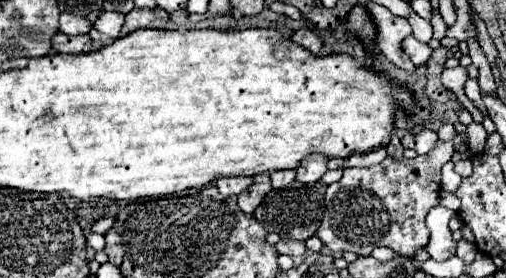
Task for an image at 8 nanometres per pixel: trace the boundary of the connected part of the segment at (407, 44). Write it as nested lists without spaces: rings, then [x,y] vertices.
[[[409,35],[405,41],[403,41],[403,51],[409,55],[409,59],[413,61],[415,67],[421,67],[427,63],[427,59],[431,57],[433,49],[421,41],[417,41],[413,35]]]

